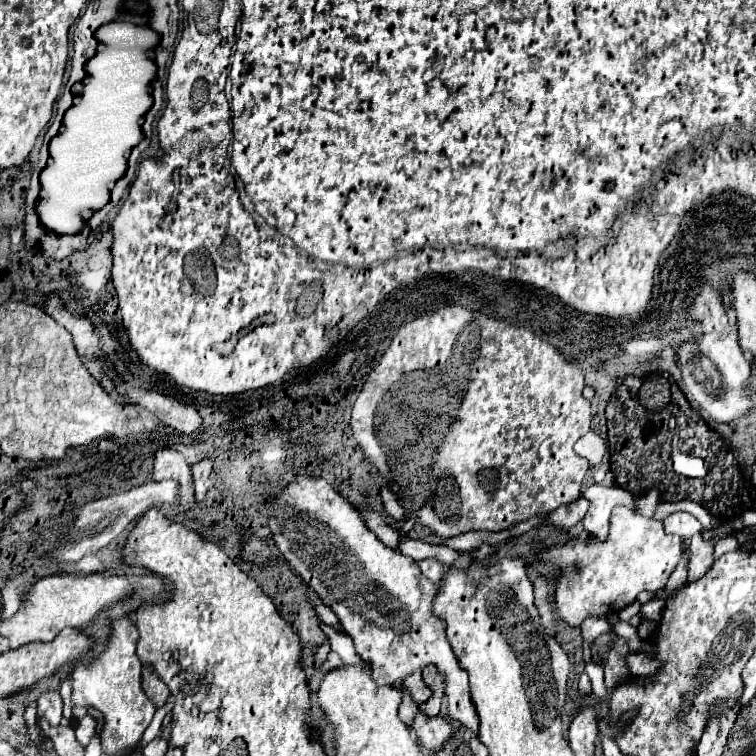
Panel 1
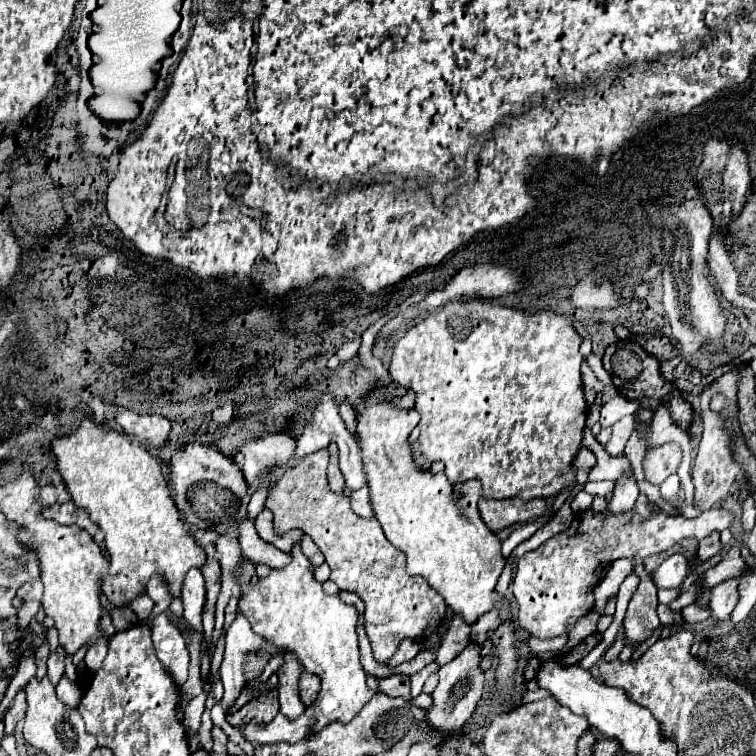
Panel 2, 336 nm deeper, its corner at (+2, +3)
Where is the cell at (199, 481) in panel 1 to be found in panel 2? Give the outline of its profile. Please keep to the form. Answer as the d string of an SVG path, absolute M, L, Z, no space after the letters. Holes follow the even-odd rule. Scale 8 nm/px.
M226 403L226 405L220 405L220 407L214 409L212 419L214 419L218 425L224 425L224 423L228 423L228 421L232 419L232 415L234 415L234 405L232 405L232 403Z

